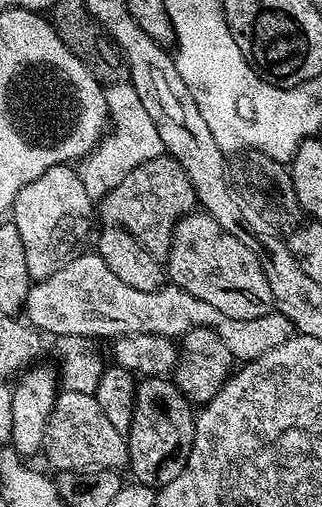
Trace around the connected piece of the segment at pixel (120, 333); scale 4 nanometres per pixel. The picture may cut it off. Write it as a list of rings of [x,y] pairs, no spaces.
[[[84,251],[72,258],[54,275],[46,279],[35,282],[32,290],[26,295],[26,303],[22,310],[23,316],[28,324],[40,330],[41,334],[57,333],[60,337],[108,337],[115,339],[117,337],[128,337],[132,333],[157,333],[163,337],[179,339],[186,331],[194,327],[206,327],[214,330],[230,347],[233,358],[237,362],[247,363],[266,355],[266,351],[274,351],[274,347],[282,347],[294,336],[294,330],[290,319],[286,315],[278,312],[270,312],[262,315],[258,319],[230,319],[230,315],[222,315],[218,307],[210,307],[202,299],[194,299],[190,291],[180,289],[178,286],[168,283],[154,291],[138,291],[135,287],[130,287],[127,283],[122,283],[110,267],[95,251]]]

